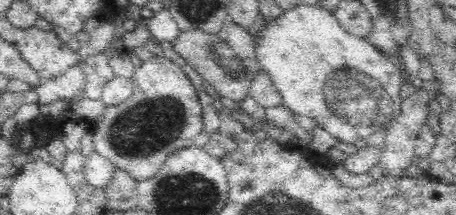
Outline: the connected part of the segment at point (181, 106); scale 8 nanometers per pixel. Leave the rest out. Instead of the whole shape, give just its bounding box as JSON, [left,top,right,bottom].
[88,54,204,180]

